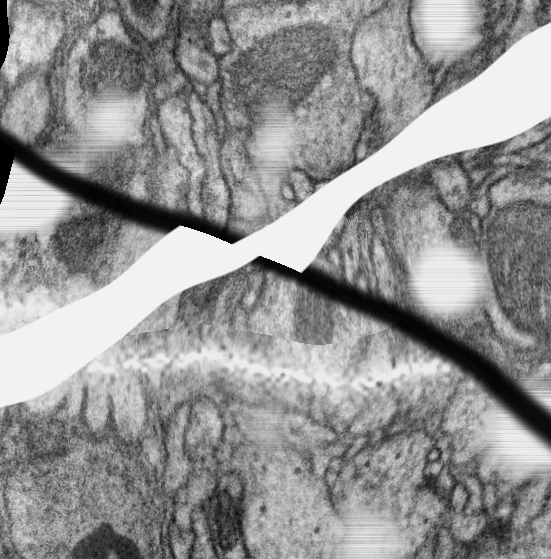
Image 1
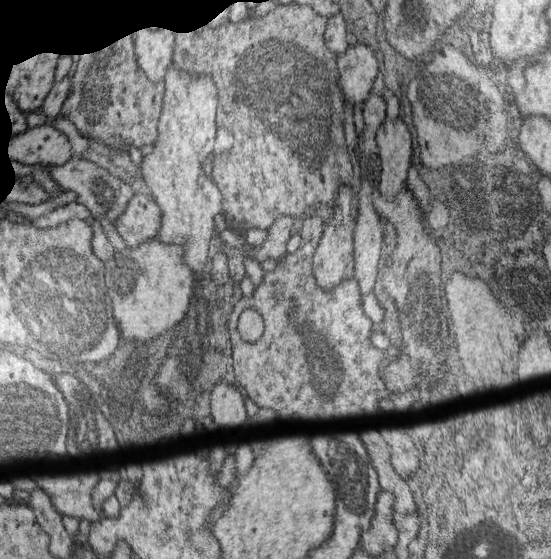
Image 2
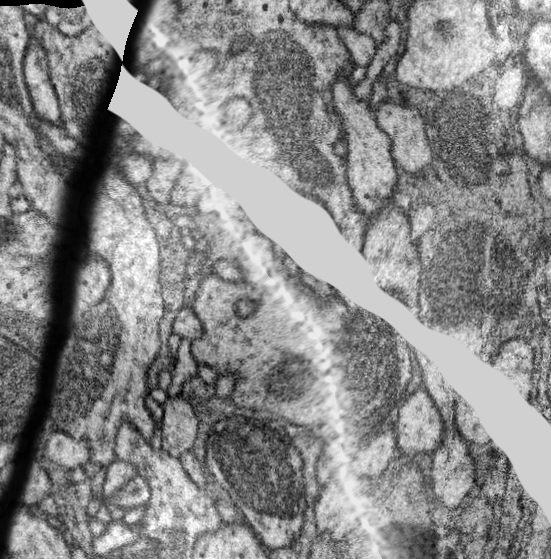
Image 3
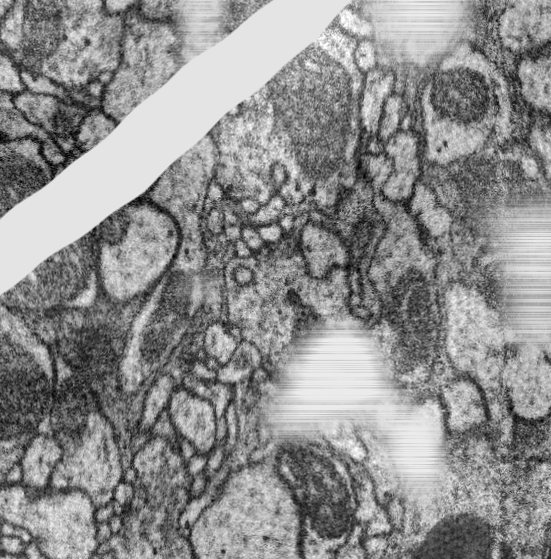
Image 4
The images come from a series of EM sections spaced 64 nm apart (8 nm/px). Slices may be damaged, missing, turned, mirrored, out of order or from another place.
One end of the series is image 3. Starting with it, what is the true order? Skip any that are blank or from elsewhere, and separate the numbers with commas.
3, 4, 2, 1

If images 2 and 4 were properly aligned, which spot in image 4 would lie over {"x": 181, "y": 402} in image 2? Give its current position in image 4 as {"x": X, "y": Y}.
{"x": 174, "y": 331}

